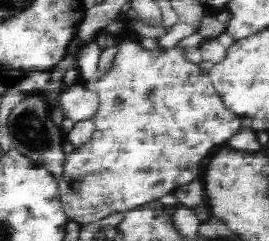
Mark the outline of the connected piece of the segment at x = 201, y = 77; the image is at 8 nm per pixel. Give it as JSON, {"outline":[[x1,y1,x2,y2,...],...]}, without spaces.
{"outline":[[129,32,117,40,118,52,107,75,95,83,98,109,91,139,66,155,63,179,58,182,60,202,68,220,97,223,113,213,125,213,145,203,173,194,180,185,201,177,201,163,215,155,229,139,243,129,241,118,225,107,211,78,201,66,185,58,185,51,199,47,207,39,199,32,181,39,166,53,141,49]]}

